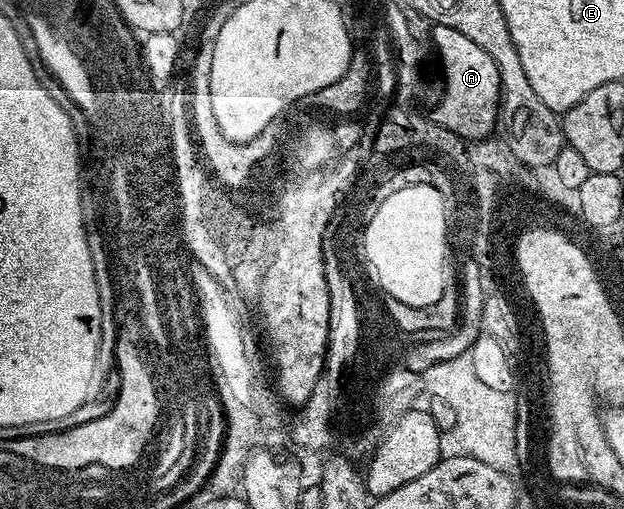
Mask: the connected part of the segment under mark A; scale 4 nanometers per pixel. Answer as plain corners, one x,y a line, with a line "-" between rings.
433,25
432,48
442,59
442,72
446,75
446,93
442,101
434,108
432,119
440,127
446,127
466,142
489,137
500,120
500,97
502,83
496,70
496,62
468,38
468,34
460,34
460,30
452,30
448,26

